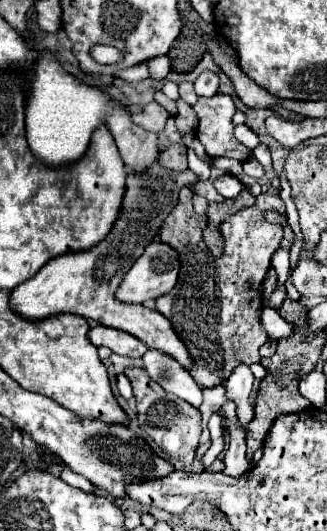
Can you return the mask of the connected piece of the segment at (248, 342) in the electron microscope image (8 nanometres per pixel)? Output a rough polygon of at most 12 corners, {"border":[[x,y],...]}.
{"border":[[189,187],[161,225],[179,281],[157,299],[217,387],[261,361],[261,283],[279,249],[279,197],[221,224],[215,258]]}

